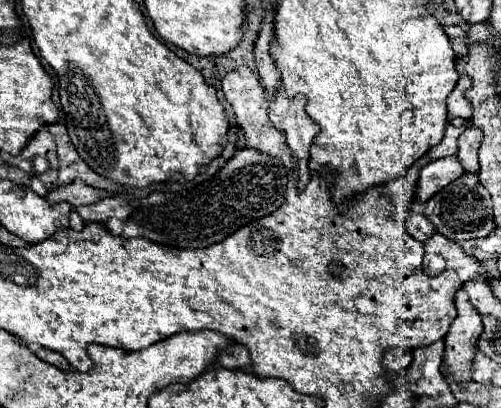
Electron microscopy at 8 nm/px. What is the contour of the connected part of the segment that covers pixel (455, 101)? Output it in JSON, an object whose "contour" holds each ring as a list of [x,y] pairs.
{"contour":[[[460,77],[455,90],[449,94],[447,98],[447,110],[449,110],[449,120],[461,116],[465,120],[471,118],[471,104],[465,98],[465,90],[471,87],[471,79],[467,77]]]}

